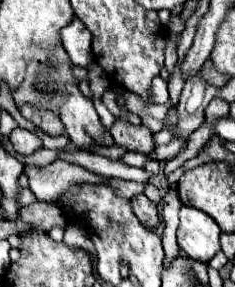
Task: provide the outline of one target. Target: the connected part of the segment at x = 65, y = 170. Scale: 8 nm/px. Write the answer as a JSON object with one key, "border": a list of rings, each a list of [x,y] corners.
{"border":[[[55,160],[45,168],[25,166],[25,176],[29,178],[29,190],[41,202],[55,202],[71,184],[85,181],[98,184],[101,178],[77,164]]]}

